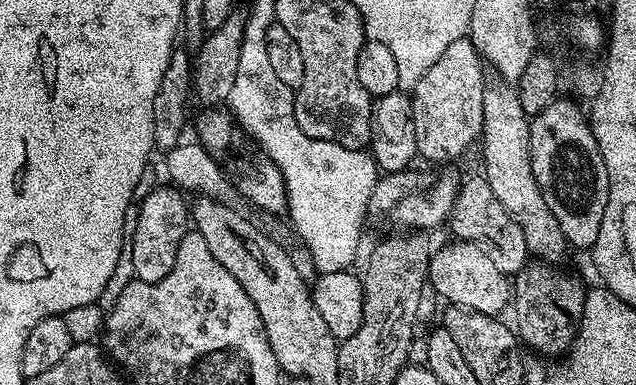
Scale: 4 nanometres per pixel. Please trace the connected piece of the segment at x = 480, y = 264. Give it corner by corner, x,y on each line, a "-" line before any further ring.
449,240
442,250
434,249
429,260
428,285
441,298
446,298
446,303
454,306
465,306
468,310
483,312
484,314
500,315
501,309
508,307
511,302
510,279
495,264
493,254
486,247
477,245
476,242
462,242

